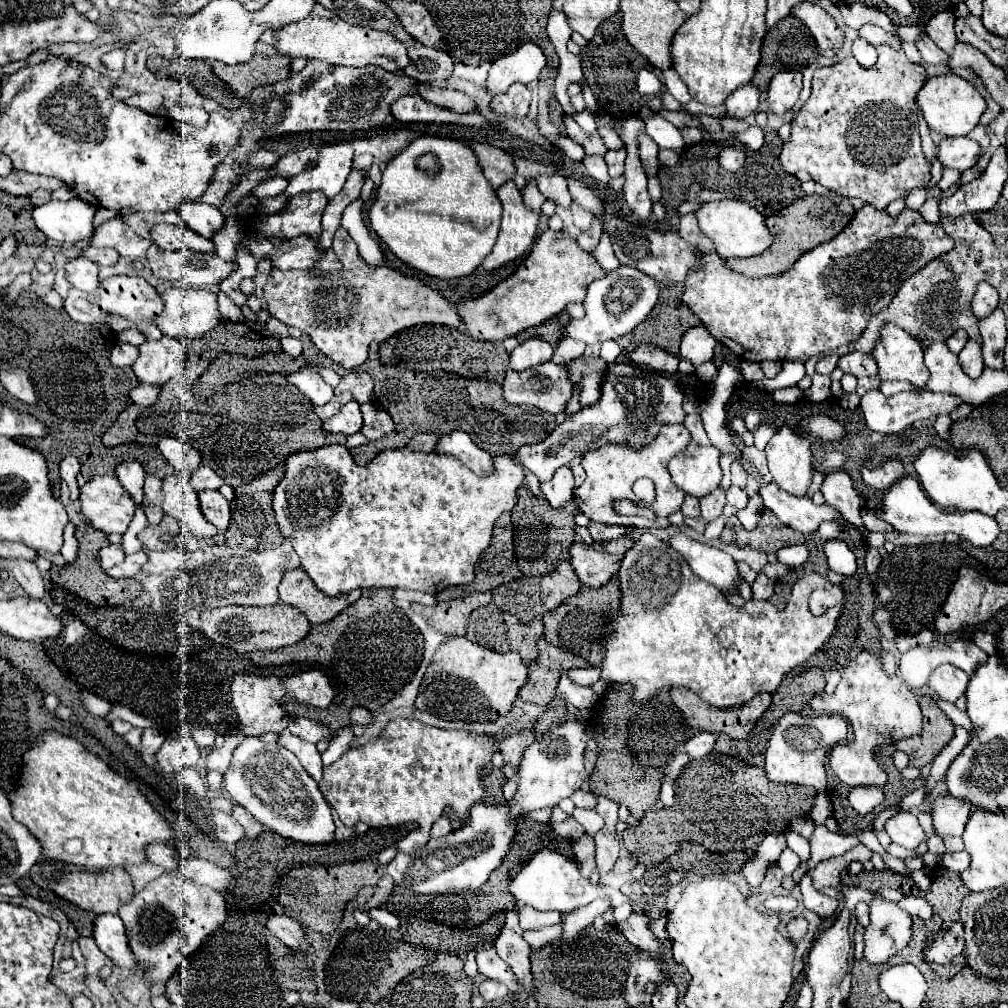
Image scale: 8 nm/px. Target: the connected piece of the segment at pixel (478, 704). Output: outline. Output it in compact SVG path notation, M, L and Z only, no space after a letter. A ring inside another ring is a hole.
M448 638L434 654L418 690L416 708L444 720L488 722L504 716L524 686L528 666L518 652L492 652L466 638Z

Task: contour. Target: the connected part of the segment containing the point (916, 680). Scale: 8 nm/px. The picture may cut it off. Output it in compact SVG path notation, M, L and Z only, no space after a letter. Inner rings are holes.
M934 640L930 646L916 646L900 656L900 676L910 688L922 688L940 664L954 664L972 676L976 664L984 664L984 660L988 660L988 654L974 642L956 640L946 644Z

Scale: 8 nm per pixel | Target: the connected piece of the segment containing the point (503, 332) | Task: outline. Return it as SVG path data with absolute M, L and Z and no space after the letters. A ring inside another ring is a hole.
M546 230L512 276L480 298L458 302L458 314L472 340L498 342L560 314L570 302L584 300L588 284L602 276L606 276L606 272L598 266L596 258L584 252L574 238L566 232Z

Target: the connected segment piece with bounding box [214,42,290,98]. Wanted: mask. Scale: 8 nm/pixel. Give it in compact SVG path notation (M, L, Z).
M256 42L256 54L250 62L234 66L214 62L214 72L220 80L228 82L236 98L248 98L254 86L284 80L290 72L290 58L280 56L274 46Z

